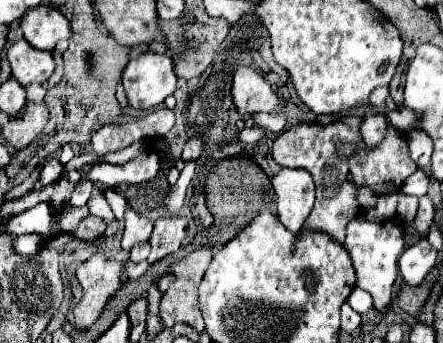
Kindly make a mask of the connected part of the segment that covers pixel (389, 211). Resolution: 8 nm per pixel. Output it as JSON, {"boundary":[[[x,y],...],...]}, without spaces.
{"boundary":[[[385,193],[379,197],[379,207],[377,209],[369,209],[367,219],[375,219],[375,221],[387,221],[397,213],[397,201],[399,201],[399,193]]]}

